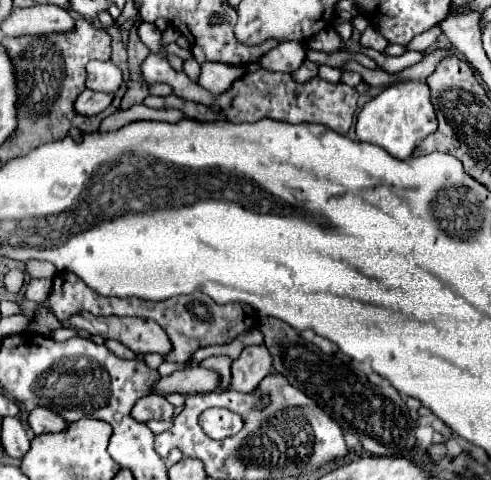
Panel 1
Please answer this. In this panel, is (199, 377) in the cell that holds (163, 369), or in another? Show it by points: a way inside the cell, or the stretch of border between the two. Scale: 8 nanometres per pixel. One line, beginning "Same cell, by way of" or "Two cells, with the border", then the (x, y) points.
Two cells, with the border (161, 377), (170, 376), (170, 374), (173, 374), (178, 370), (184, 370), (184, 368), (190, 368), (193, 364)

